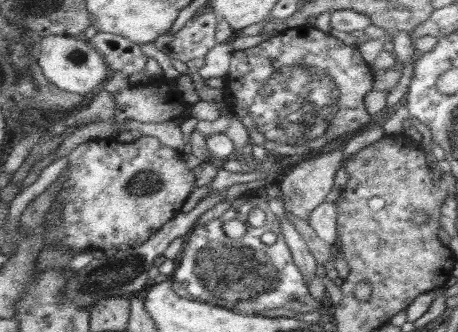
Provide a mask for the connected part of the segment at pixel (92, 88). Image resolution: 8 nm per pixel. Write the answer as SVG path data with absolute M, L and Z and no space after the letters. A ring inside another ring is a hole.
M47 35L37 41L40 50L38 64L43 70L43 76L59 89L84 97L87 93L96 93L102 89L111 76L111 70L102 55L84 38Z

